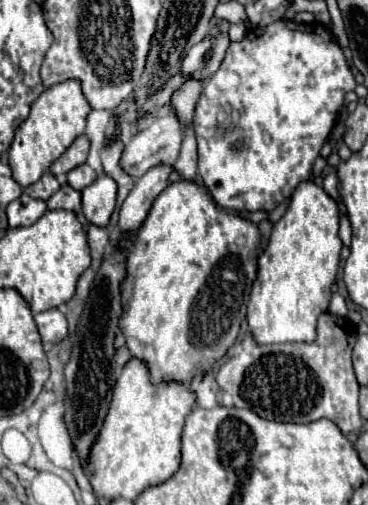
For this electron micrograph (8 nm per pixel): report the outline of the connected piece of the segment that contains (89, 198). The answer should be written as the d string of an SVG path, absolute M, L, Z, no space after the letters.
M101 175L93 185L81 191L83 213L89 223L97 227L105 227L109 223L109 217L115 209L115 193L117 193L117 185L107 175Z

